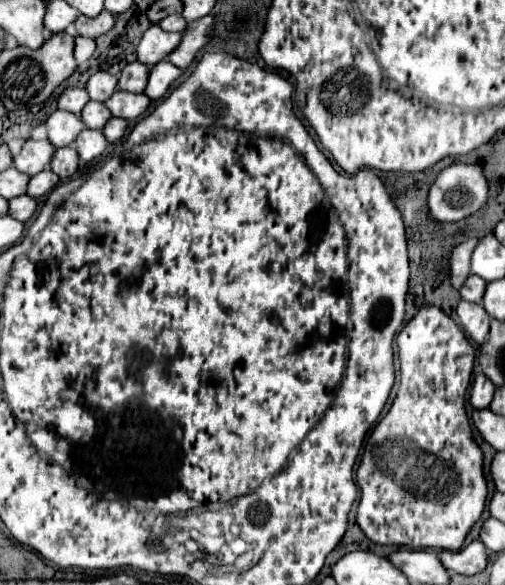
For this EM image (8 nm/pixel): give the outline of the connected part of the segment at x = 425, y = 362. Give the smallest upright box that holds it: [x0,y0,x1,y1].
[356,307,488,551]

